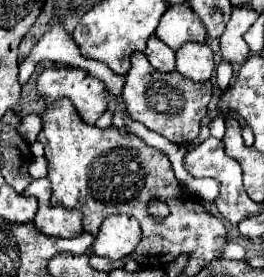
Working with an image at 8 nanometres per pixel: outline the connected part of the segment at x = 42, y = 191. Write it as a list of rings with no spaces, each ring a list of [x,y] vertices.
[[[40,178],[34,180],[24,194],[38,198],[38,212],[36,212],[36,228],[48,236],[56,238],[74,238],[84,232],[82,228],[82,212],[80,210],[66,210],[66,208],[52,208],[50,206],[50,180]]]

